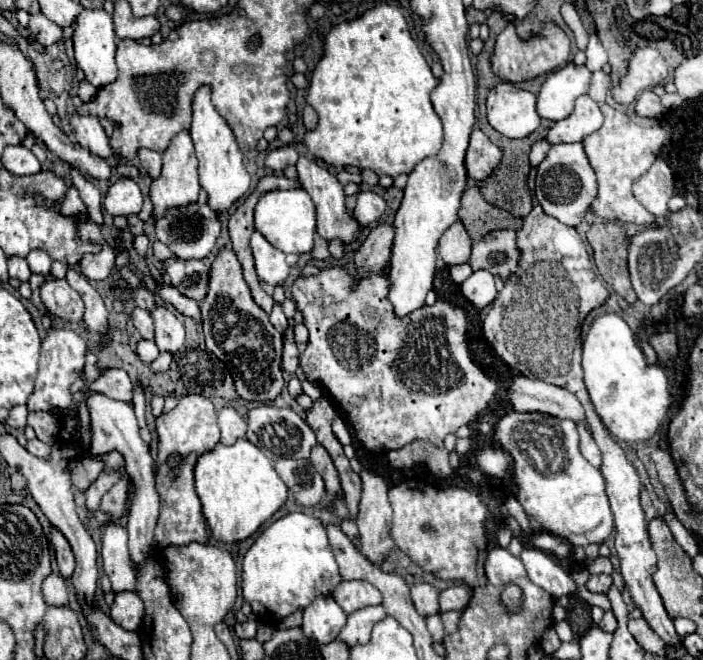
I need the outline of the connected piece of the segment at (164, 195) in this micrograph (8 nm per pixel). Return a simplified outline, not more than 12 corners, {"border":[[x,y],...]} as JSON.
{"border":[[188,131],[162,153],[152,217],[196,203],[198,161]]}

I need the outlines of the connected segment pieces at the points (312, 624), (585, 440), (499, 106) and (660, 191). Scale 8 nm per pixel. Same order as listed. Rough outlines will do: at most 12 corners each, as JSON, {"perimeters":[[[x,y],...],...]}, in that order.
{"perimeters":[[[332,597],[314,599],[302,615],[304,637],[330,643],[346,625]],[[578,423],[580,451],[596,469],[602,465],[600,449],[586,425]],[[514,83],[488,95],[488,121],[510,139],[540,125],[536,95]],[[664,159],[634,181],[634,197],[668,217],[674,175]]]}

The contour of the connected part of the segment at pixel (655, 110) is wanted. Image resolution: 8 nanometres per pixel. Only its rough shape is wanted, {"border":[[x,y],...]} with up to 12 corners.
{"border":[[654,91],[636,99],[636,115],[660,117],[666,109]]}

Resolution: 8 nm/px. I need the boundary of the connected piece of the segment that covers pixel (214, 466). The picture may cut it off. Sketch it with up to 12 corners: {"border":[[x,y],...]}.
{"border":[[248,439],[200,455],[194,487],[212,537],[250,537],[288,497]]}

